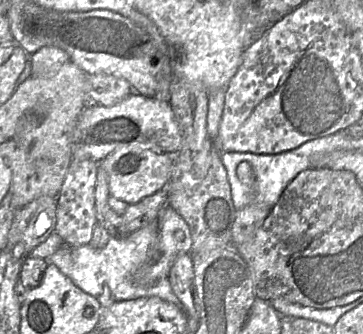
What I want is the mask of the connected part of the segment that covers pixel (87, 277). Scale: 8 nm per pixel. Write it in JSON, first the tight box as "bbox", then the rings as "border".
{"bbox":[44,219,182,308],"border":[[[154,219],[146,226],[127,236],[111,236],[106,246],[102,249],[93,248],[89,244],[82,246],[64,245],[53,255],[44,258],[44,260],[48,265],[56,265],[76,286],[94,297],[99,297],[104,287],[107,286],[116,301],[156,296],[182,308],[180,300],[172,291],[168,277],[159,280],[152,286],[139,286],[131,280],[133,273],[149,256],[151,247],[156,242],[157,227],[158,219]]]}

